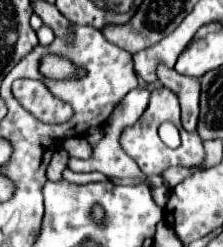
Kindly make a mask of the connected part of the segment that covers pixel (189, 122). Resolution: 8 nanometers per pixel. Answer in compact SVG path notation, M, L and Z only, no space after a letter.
M158 67L156 71L158 81L176 91L176 95L180 97L180 107L182 107L182 127L186 131L196 131L196 123L198 123L198 97L200 97L200 83L194 77L186 77L176 73L174 69L168 67Z

